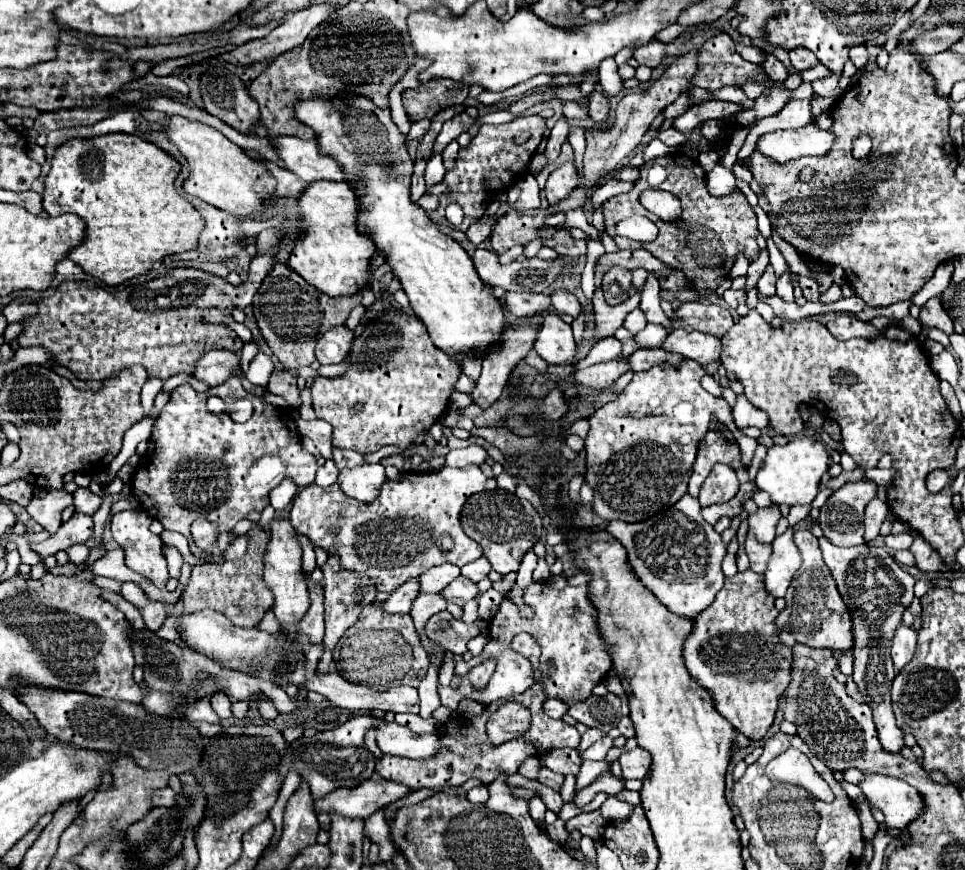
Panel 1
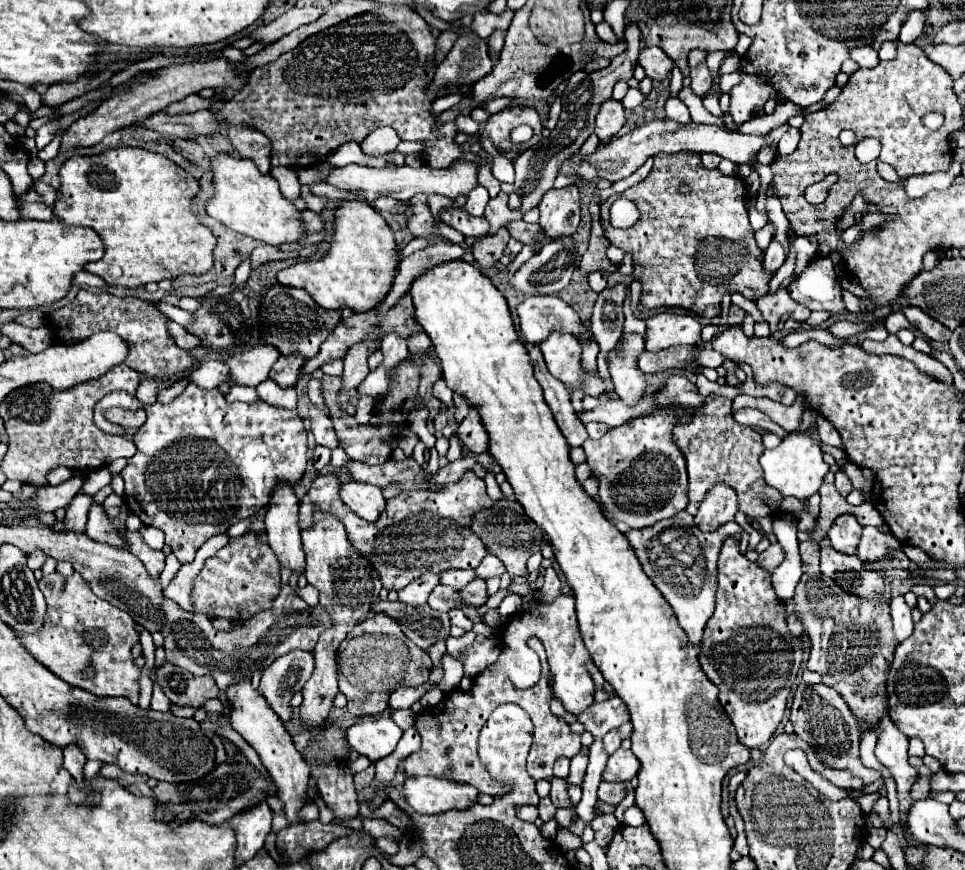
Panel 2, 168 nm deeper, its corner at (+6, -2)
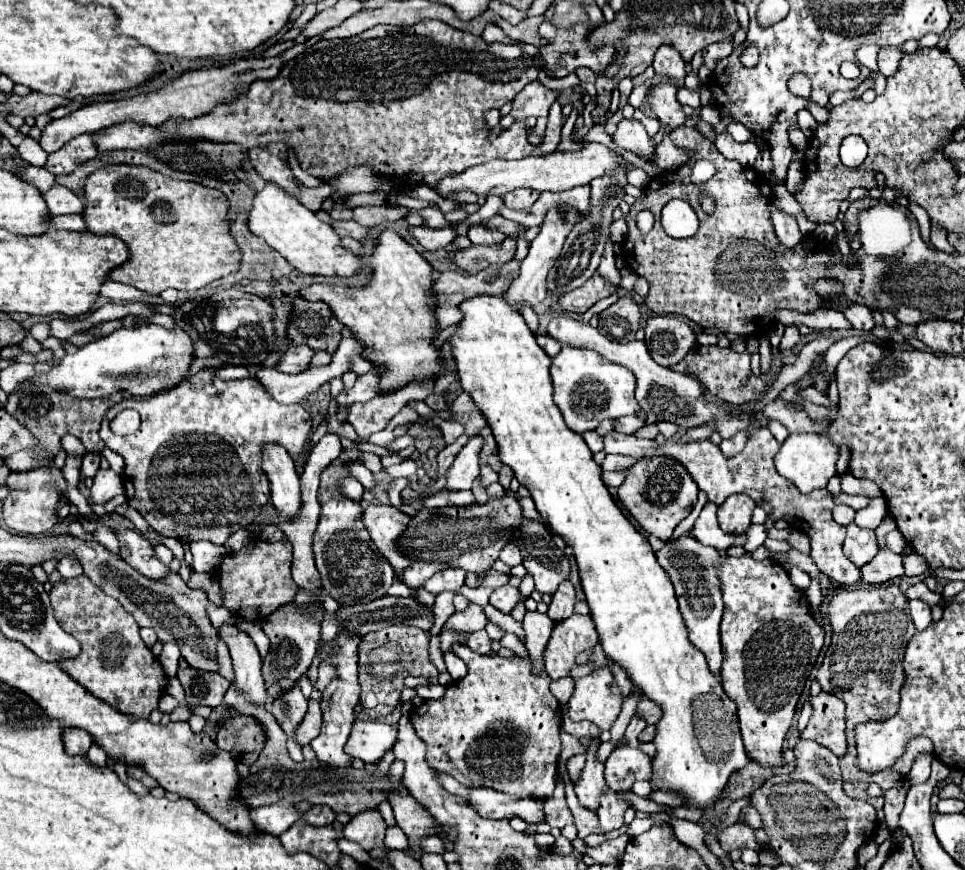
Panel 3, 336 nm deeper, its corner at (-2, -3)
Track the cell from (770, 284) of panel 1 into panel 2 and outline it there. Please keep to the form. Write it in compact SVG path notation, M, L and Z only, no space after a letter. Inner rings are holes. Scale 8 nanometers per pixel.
M771 241L769 243L769 247L767 247L767 251L765 251L765 259L763 259L763 267L767 269L767 271L771 271L771 273L775 273L781 265L783 265L783 261L785 261L785 257L787 257L787 253L785 253L785 249L783 249L783 245L779 243L779 241Z

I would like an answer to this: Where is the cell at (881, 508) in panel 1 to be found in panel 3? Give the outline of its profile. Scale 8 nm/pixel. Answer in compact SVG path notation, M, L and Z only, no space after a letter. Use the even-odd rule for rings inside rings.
M879 548L877 556L861 568L861 580L867 584L883 584L891 578L903 576L903 556L905 550L897 554L889 548Z

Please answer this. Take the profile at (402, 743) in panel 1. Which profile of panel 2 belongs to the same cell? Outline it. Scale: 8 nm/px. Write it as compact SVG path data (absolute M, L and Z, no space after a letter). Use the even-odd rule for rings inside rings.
M385 717L361 721L361 723L355 723L347 729L349 745L359 755L367 757L371 763L393 753L401 735L403 735L403 731L395 725L395 721L385 719Z

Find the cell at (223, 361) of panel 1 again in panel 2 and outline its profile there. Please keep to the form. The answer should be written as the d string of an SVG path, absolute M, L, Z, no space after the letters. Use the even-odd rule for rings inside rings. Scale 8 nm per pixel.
M257 345L255 349L247 353L233 353L225 359L225 363L231 369L231 377L239 385L259 385L269 377L271 367L281 357L279 349L273 349L271 345Z

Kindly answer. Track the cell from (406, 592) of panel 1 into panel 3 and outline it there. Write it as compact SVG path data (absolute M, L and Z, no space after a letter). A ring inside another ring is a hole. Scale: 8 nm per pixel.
M443 570L443 572L437 572L433 578L429 578L423 588L431 594L439 594L439 592L445 592L445 590L451 590L451 592L457 592L461 586L465 584L465 572L463 570Z

